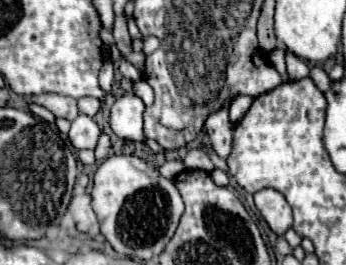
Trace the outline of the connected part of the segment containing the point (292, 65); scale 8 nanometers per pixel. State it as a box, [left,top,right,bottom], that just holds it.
[285,49,309,81]

